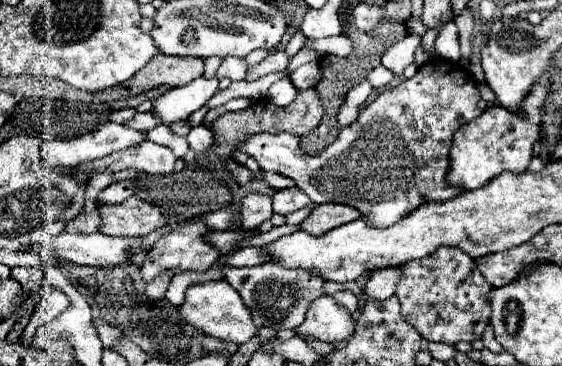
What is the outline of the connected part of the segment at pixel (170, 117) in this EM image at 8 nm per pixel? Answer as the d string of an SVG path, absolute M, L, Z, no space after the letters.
M199 77L183 87L175 87L153 101L153 113L159 113L163 117L165 125L185 121L193 111L203 107L217 91L219 81Z

